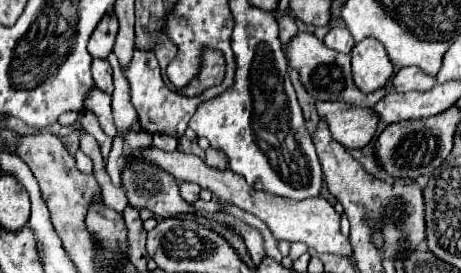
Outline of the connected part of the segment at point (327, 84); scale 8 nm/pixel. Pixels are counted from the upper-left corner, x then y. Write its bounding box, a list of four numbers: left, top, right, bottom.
[288,32,386,106]

